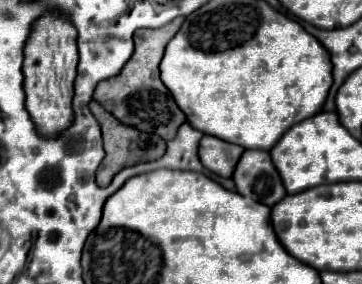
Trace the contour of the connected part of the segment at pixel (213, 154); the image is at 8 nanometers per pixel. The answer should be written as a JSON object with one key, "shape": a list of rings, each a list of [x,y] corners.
{"shape":[[[203,135],[203,139],[199,141],[199,159],[201,159],[203,167],[207,167],[209,171],[213,171],[221,177],[233,175],[233,169],[239,161],[241,153],[243,153],[243,149],[239,145],[221,141],[211,135]]]}

